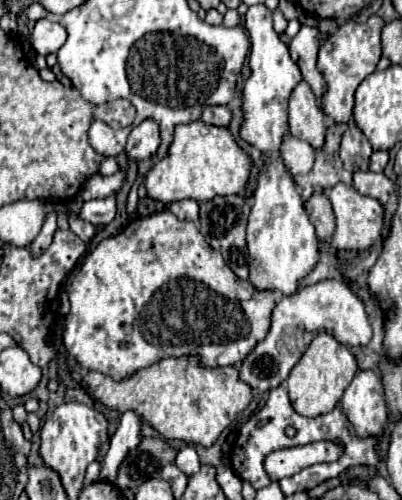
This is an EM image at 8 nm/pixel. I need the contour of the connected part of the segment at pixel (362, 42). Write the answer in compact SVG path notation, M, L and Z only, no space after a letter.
M370 16L368 22L358 24L354 20L348 20L342 24L334 34L330 34L318 52L318 70L326 82L326 92L322 96L322 110L328 118L334 122L348 122L354 108L354 92L358 84L374 72L378 60L380 60L380 30L384 26L384 20L380 16Z

